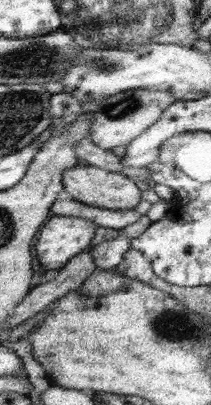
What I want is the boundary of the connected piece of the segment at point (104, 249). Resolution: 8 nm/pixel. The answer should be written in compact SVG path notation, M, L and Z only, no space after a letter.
M121 231L117 237L91 247L91 255L97 268L119 274L119 264L123 261L125 253L131 249L131 241L132 239Z

